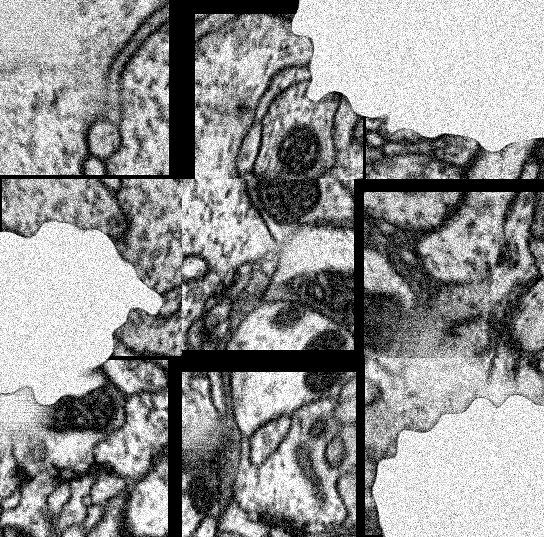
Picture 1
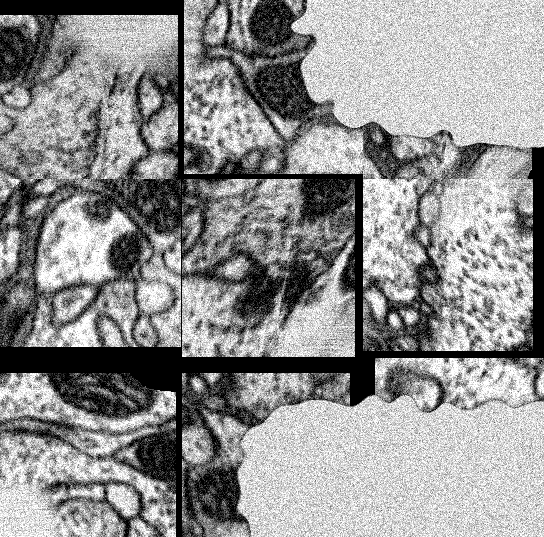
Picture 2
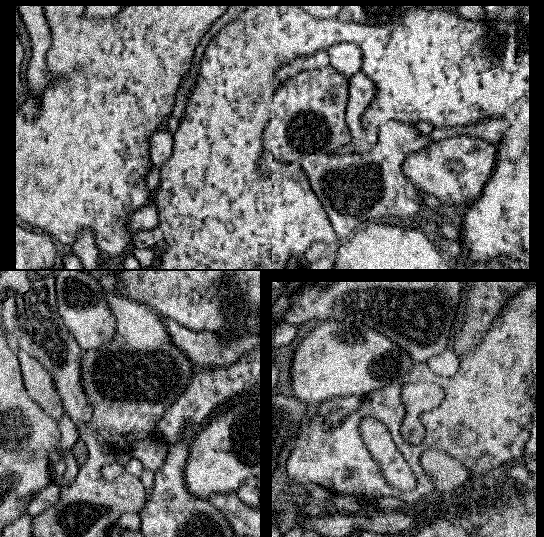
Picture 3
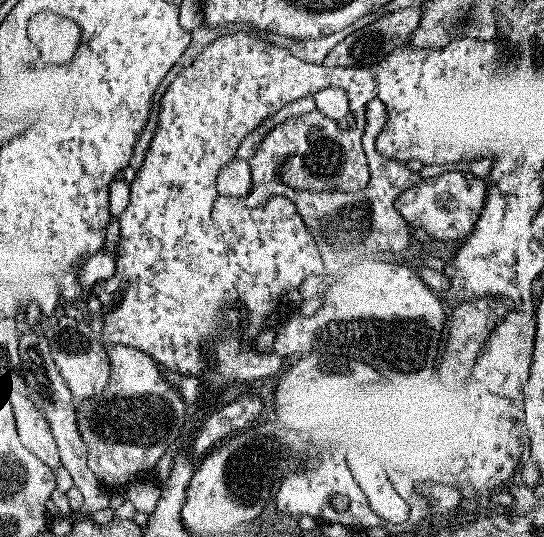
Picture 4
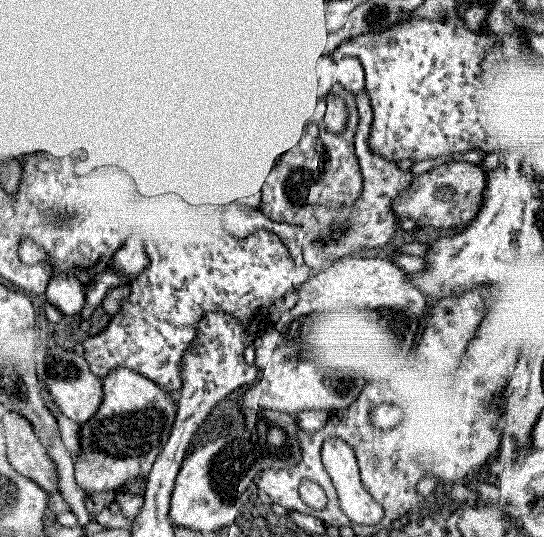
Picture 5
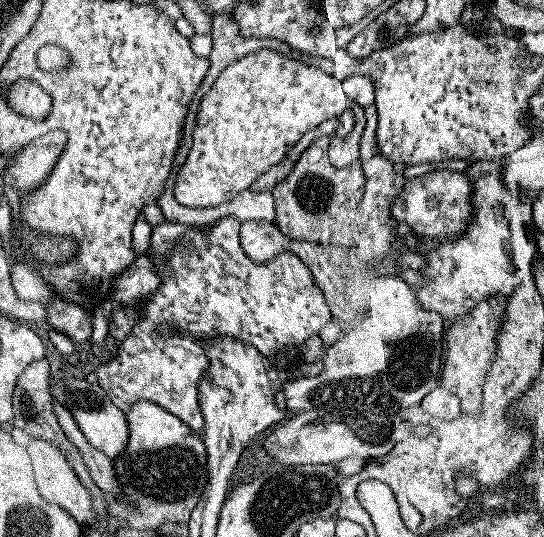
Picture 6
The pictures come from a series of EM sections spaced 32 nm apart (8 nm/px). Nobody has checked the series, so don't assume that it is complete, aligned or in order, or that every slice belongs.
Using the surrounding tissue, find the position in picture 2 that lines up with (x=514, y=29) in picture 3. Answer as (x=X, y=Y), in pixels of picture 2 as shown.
(x=287, y=271)

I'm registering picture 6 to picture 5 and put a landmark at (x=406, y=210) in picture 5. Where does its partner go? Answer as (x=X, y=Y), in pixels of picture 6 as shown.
(x=403, y=214)

